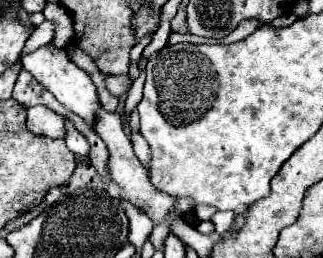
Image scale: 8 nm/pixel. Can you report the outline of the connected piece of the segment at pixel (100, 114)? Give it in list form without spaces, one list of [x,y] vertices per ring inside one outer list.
[[[101,106],[101,110],[97,110],[97,124],[95,124],[95,132],[97,136],[107,144],[109,150],[109,160],[107,160],[107,170],[113,178],[113,182],[121,188],[123,198],[131,200],[139,210],[143,210],[155,224],[163,222],[167,218],[167,214],[173,208],[173,198],[169,198],[169,194],[161,194],[159,190],[153,190],[153,184],[147,178],[147,172],[143,170],[139,158],[133,152],[133,144],[129,140],[129,136],[123,132],[123,120],[117,112],[109,112]]]

